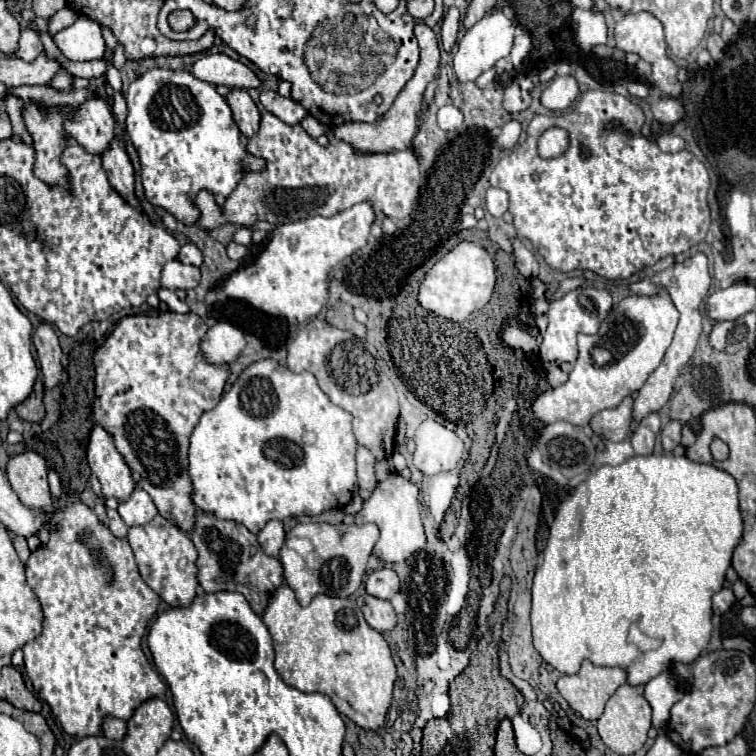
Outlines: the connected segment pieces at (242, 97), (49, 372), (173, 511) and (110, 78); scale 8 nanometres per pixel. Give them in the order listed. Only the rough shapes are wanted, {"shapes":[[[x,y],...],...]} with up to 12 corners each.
{"shapes":[[[231,90],[227,104],[241,134],[251,138],[261,114],[247,90]],[[39,324],[33,336],[45,386],[63,376],[61,346],[53,326]],[[125,316],[95,352],[93,418],[185,534],[189,436],[227,368],[203,318]],[[106,48],[104,60],[107,62],[106,77],[115,91],[121,92],[120,72],[111,61],[111,52]]]}

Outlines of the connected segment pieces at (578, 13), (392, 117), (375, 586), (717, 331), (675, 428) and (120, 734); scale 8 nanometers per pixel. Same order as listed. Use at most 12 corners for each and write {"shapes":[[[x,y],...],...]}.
{"shapes":[[[597,10],[573,14],[577,44],[589,52],[607,44],[607,26]],[[415,26],[421,60],[393,106],[371,124],[345,122],[337,138],[361,152],[411,146],[439,42]],[[391,568],[369,572],[371,596],[391,600],[399,592],[399,576]],[[717,322],[709,336],[715,350],[727,348],[727,334],[735,322]],[[671,420],[663,426],[661,442],[665,452],[679,446],[683,422]],[[105,718],[103,732],[111,740],[127,736],[127,724]]]}

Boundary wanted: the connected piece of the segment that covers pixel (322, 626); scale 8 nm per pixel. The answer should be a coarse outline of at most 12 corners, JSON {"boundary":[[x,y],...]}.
{"boundary":[[283,584],[263,622],[285,684],[363,730],[393,700],[389,644],[355,602],[301,606]]}

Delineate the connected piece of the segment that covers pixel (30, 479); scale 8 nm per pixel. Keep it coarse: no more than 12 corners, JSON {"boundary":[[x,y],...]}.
{"boundary":[[23,452],[7,464],[9,484],[27,508],[53,504],[45,460]]}

